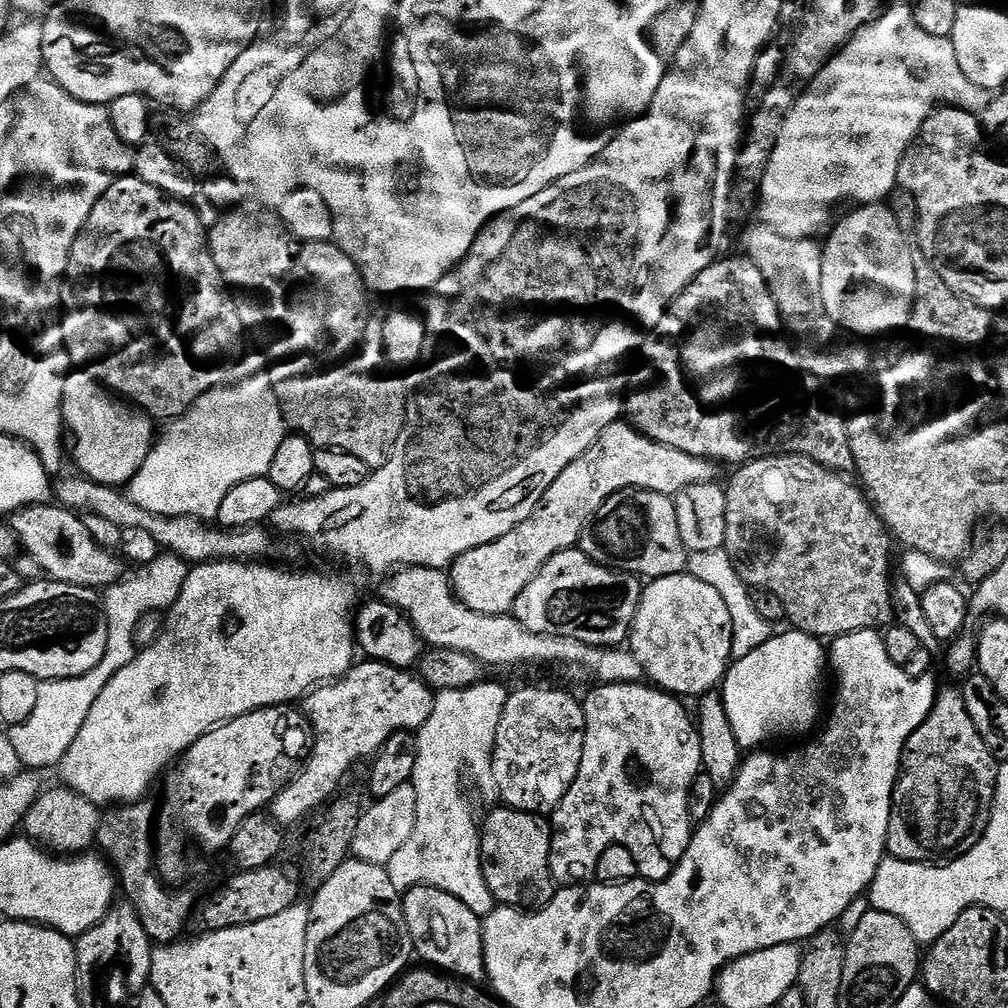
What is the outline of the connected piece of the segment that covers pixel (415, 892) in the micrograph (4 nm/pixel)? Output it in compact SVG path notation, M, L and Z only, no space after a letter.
M414 886L409 892L403 893L404 913L406 914L406 926L412 935L412 946L417 957L421 956L425 965L437 970L443 970L451 975L461 977L473 982L485 979L484 970L484 926L481 917L466 906L454 894L446 894L446 890L438 890L434 886Z

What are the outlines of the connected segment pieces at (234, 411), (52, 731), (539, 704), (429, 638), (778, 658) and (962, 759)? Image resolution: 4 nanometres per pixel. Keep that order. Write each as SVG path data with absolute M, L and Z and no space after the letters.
M247 356L242 365L246 371L256 372L253 376L202 394L183 416L165 427L168 429L161 436L159 433L146 462L126 485L126 495L134 506L159 516L193 516L212 522L234 486L267 476L274 453L284 441L286 425L272 389L273 377L260 372L265 357Z
M162 554L154 558L154 562L137 567L132 577L129 575L127 578L121 578L103 589L102 603L108 619L108 637L106 654L102 654L102 662L98 662L94 670L78 678L40 681L34 714L30 714L26 722L11 725L10 737L15 753L18 754L25 769L55 769L59 765L66 750L74 746L74 738L78 738L78 730L82 730L82 722L86 722L90 706L94 706L94 702L98 702L98 694L106 690L106 682L110 682L110 678L114 678L114 674L118 674L122 666L126 666L135 658L138 651L136 631L142 618L160 610L156 608L167 610L174 606L174 602L178 602L178 594L182 594L182 586L188 577L189 567L185 557Z
M520 688L509 695L502 710L502 722L498 722L496 745L492 751L492 784L500 791L505 805L517 812L551 813L557 808L582 762L582 746L586 734L584 705L575 700L568 692L559 692L556 688Z
M404 566L385 580L388 581L384 584L382 599L406 613L421 640L432 648L449 648L470 654L489 669L516 668L519 664L580 664L581 670L600 684L639 684L645 679L638 658L623 647L595 648L572 638L530 634L530 630L511 614L491 616L470 610L453 592L447 571Z
M787 631L781 636L773 634L758 650L750 650L746 658L735 661L724 675L722 695L726 718L741 749L756 750L779 736L811 733L821 719L820 679L824 672L826 676L825 645L823 648L817 637L805 632Z
M941 687L922 726L910 734L892 795L887 855L915 864L963 856L984 837L996 802L998 761L967 713L959 687Z

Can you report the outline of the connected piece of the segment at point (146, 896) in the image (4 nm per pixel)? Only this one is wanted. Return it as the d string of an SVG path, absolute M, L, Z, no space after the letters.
M141 798L131 804L109 807L100 817L96 844L114 869L123 895L125 892L127 901L135 906L149 940L160 946L172 946L179 941L176 939L188 924L192 896L188 892L176 892L180 890L173 890L160 879L158 861L154 855L154 825L158 820L158 808L150 801Z

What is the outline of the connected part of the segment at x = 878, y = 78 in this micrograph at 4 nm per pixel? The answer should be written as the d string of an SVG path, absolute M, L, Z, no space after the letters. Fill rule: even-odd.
M907 3L905 5L896 4L893 8L891 6L885 7L881 15L877 16L875 20L869 21L868 24L863 24L849 38L847 44L817 74L814 82L809 84L806 91L796 98L794 110L790 110L790 114L786 114L786 122L782 122L782 134L778 134L778 146L774 146L774 154L770 158L766 174L758 182L761 216L759 219L764 226L773 228L784 238L810 240L819 237L819 232L823 233L833 223L832 204L840 204L843 200L853 200L853 205L856 206L879 204L887 201L887 196L889 195L889 199L897 191L896 179L902 158L908 153L911 144L916 141L926 118L931 112L936 111L938 106L948 105L954 108L964 108L967 112L976 112L987 108L989 99L989 89L974 86L974 82L970 82L970 78L966 78L966 74L962 74L962 66L958 66L958 54L954 54L954 46L949 37L926 34L926 30L922 30L922 26L918 26L911 7Z

